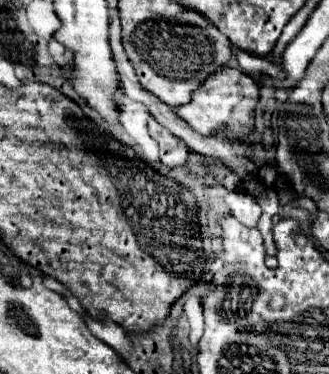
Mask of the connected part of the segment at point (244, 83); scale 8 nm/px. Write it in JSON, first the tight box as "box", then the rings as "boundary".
{"box":[177,67,259,139],"boundary":[[[223,67],[219,71],[215,71],[213,75],[209,75],[193,93],[191,93],[191,101],[187,105],[177,107],[177,115],[191,125],[197,133],[201,135],[227,135],[229,139],[237,139],[241,137],[241,133],[249,133],[249,129],[255,129],[255,109],[257,109],[257,101],[259,101],[259,83],[255,79],[251,79],[247,73],[239,71],[239,69],[231,69],[231,67]]]}

